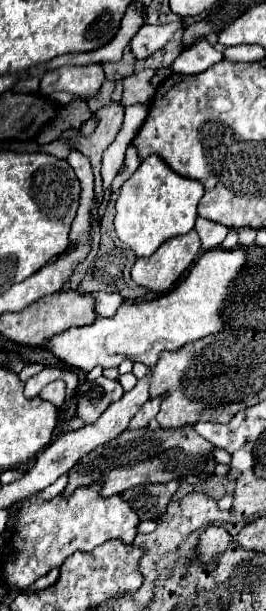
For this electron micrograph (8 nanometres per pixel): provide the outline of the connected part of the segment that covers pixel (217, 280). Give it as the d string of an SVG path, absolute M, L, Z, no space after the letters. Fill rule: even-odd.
M239 247L233 251L205 251L195 261L187 277L167 295L137 303L125 301L113 317L97 317L93 325L73 327L53 337L47 343L47 349L69 367L77 367L81 371L91 371L95 365L101 365L101 361L105 367L117 367L123 359L141 361L151 367L161 351L177 351L185 343L197 341L223 329L221 311L227 305L231 283L237 279L243 265L245 251Z

